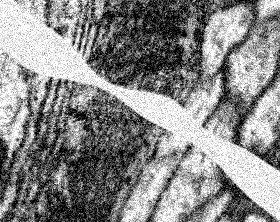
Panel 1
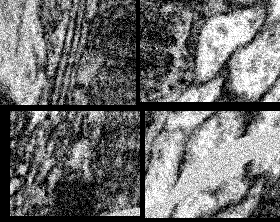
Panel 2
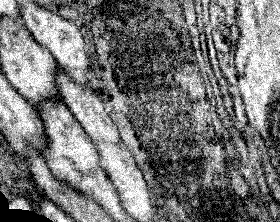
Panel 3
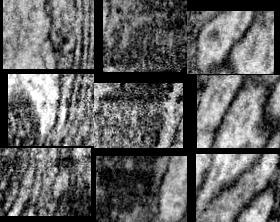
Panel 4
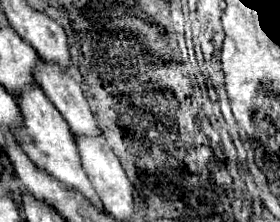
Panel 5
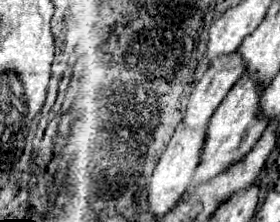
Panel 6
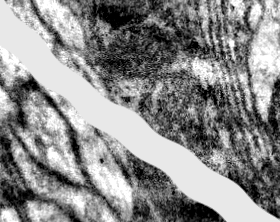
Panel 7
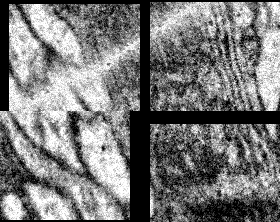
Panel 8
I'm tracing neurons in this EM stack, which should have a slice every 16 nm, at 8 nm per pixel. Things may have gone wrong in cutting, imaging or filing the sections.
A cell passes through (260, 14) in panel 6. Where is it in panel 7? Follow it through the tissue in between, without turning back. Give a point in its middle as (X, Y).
(59, 19)

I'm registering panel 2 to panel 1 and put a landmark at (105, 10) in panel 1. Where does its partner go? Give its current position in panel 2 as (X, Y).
(96, 10)

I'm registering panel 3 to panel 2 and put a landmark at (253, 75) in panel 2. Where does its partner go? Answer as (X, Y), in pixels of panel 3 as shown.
(32, 78)

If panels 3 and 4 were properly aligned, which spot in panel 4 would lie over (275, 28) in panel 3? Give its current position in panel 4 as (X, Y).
(12, 36)

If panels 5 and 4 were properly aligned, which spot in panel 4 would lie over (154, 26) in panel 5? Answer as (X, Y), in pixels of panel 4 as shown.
(125, 23)

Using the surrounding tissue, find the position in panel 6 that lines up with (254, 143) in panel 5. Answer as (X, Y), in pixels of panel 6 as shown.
(24, 133)

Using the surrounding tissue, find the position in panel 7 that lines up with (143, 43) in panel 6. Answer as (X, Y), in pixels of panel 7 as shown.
(154, 40)

